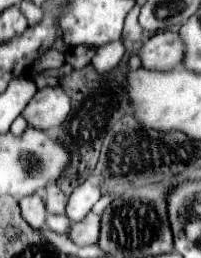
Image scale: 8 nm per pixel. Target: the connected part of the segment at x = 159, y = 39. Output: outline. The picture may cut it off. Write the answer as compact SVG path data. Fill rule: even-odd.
M161 31L143 43L139 55L145 69L171 71L183 63L183 51L183 39L179 39L177 31Z

